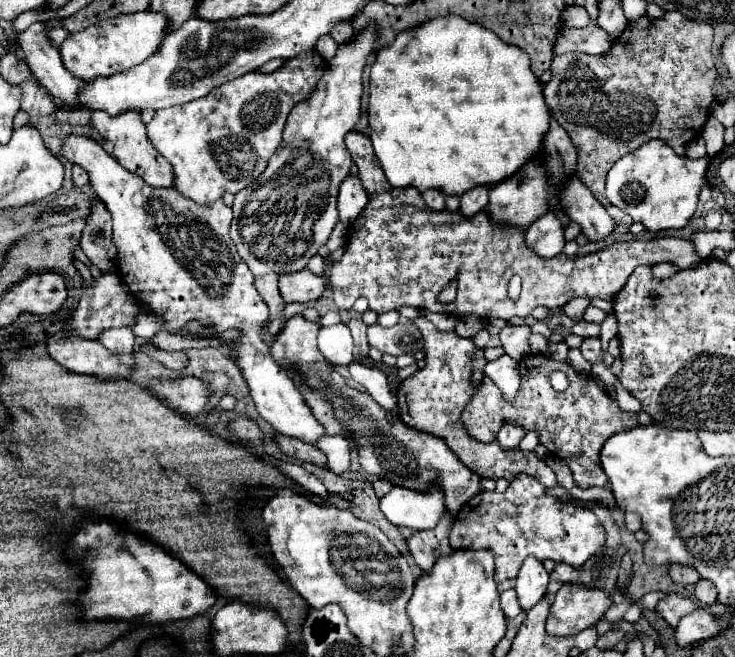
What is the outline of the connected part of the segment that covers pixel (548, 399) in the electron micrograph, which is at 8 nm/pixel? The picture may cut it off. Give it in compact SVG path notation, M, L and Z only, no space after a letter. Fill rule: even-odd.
M531 354L521 358L519 362L521 386L515 398L503 398L501 390L495 386L491 378L483 378L479 388L475 390L473 398L465 406L461 420L469 436L479 442L493 442L497 432L505 424L521 426L525 432L537 432L539 442L557 458L565 460L573 472L573 480L579 488L591 486L607 486L607 474L601 468L599 452L607 438L621 430L635 428L637 414L623 412L613 398L601 388L593 376L589 374L575 374L575 370L567 362L557 362L545 354ZM553 370L563 370L569 376L569 388L565 392L555 392L553 386L547 382Z

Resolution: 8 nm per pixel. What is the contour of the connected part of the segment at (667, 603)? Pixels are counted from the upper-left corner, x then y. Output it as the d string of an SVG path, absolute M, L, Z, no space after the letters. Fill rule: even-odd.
M669 594L667 598L663 598L663 600L657 604L655 610L663 616L663 620L665 620L671 628L677 628L679 620L681 620L683 616L687 616L689 612L695 610L695 604L693 604L689 598L681 598L679 594Z

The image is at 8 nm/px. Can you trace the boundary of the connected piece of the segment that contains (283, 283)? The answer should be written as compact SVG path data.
M307 268L295 274L279 276L279 292L285 302L311 302L317 300L325 290L325 278L311 274Z

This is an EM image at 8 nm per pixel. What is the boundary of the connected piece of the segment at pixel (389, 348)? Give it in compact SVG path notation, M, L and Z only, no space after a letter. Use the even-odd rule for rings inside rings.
M373 324L367 328L367 338L373 348L391 356L417 354L423 350L423 336L413 324L395 324L391 328Z

